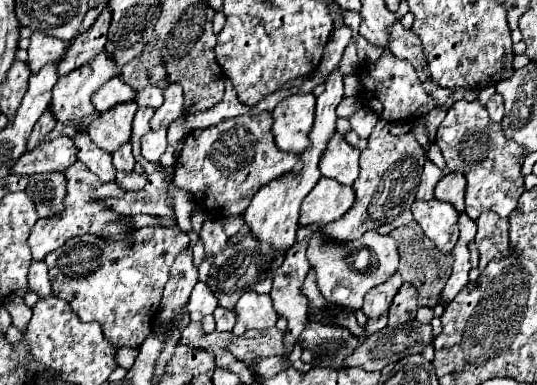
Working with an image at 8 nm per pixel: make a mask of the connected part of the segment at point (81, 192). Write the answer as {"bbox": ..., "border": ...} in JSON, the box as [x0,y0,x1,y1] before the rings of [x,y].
{"bbox":[29,162,129,260],"border":[[[75,162],[73,166],[69,166],[65,170],[65,178],[67,178],[67,198],[65,198],[65,210],[59,216],[53,218],[41,218],[35,222],[31,236],[29,236],[29,248],[33,252],[33,260],[43,260],[49,252],[57,250],[59,246],[63,246],[71,236],[77,234],[97,234],[103,238],[121,238],[125,232],[129,232],[127,220],[119,222],[123,216],[119,214],[111,214],[109,208],[97,204],[95,200],[99,198],[107,198],[107,196],[123,196],[123,190],[115,184],[101,184],[99,178],[87,170],[85,164]]]}

